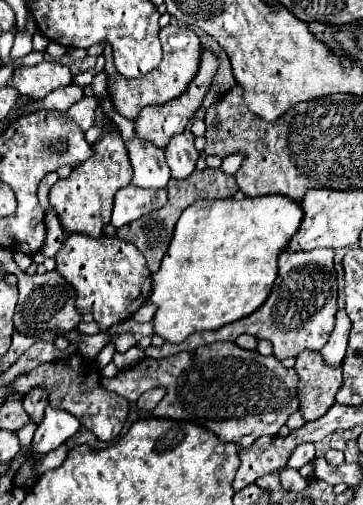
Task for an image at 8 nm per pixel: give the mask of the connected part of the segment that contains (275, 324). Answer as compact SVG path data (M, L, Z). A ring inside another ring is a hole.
M316 248L310 252L282 252L278 258L278 276L274 280L274 288L266 302L238 322L230 322L230 326L222 326L222 330L210 330L202 334L192 334L186 342L178 346L164 342L162 348L146 348L146 356L150 358L168 358L182 350L196 350L198 346L206 346L212 342L234 342L240 334L252 334L256 338L266 338L274 346L274 354L280 360L288 356L298 356L302 350L322 350L328 342L334 324L336 324L336 270L334 270L334 250Z

